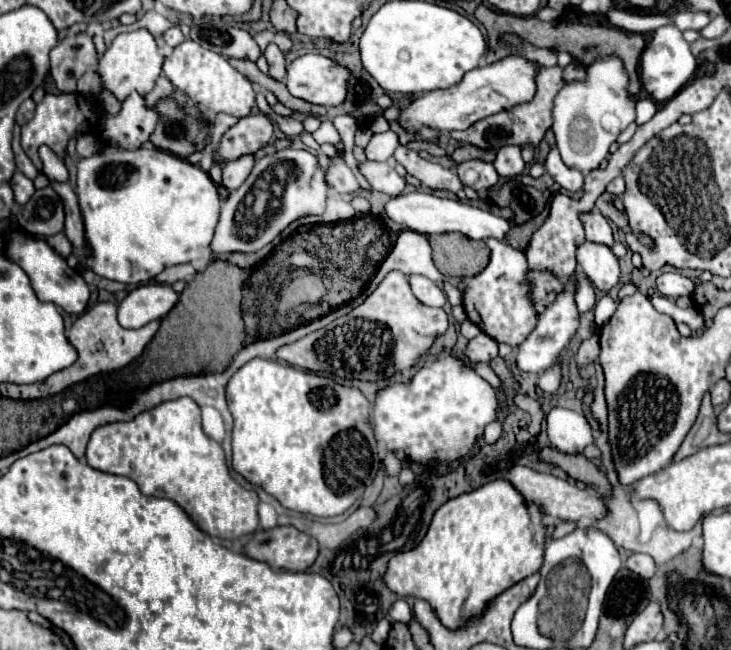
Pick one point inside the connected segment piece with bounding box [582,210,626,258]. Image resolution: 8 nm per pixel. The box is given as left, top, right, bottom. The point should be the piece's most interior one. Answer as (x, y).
(597, 228)

